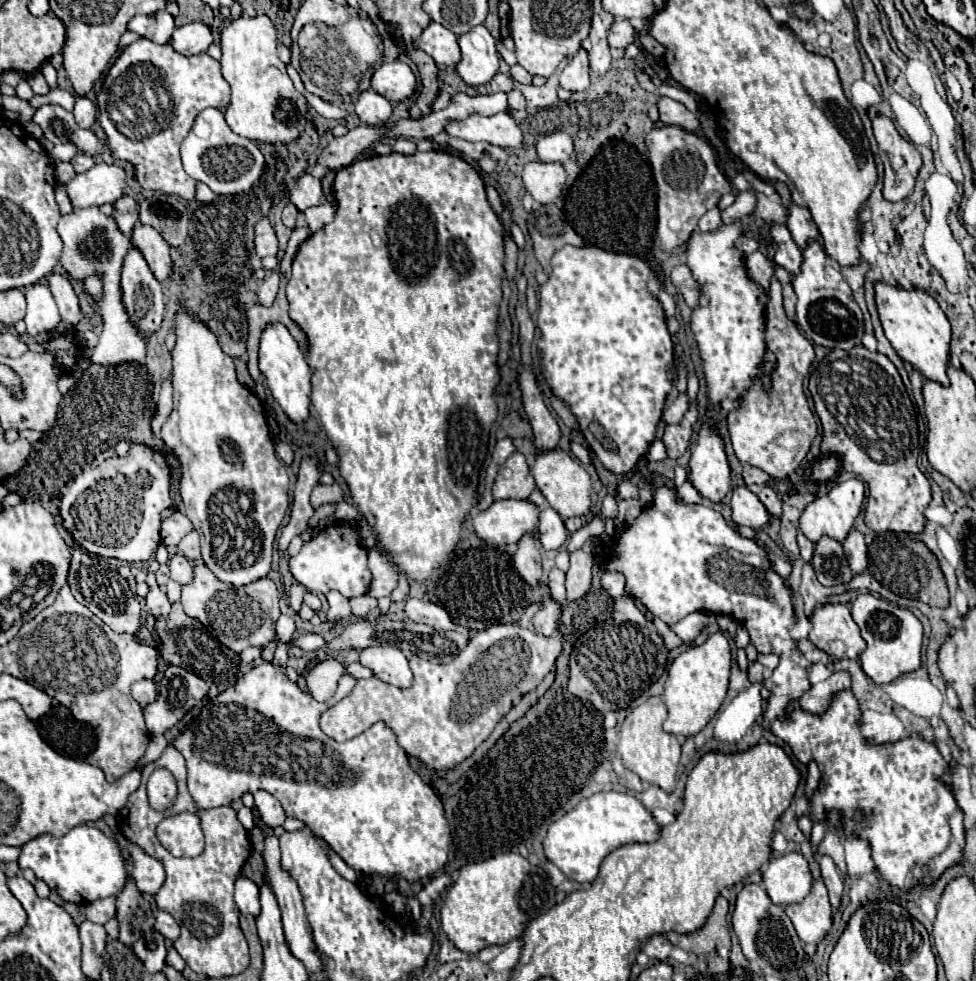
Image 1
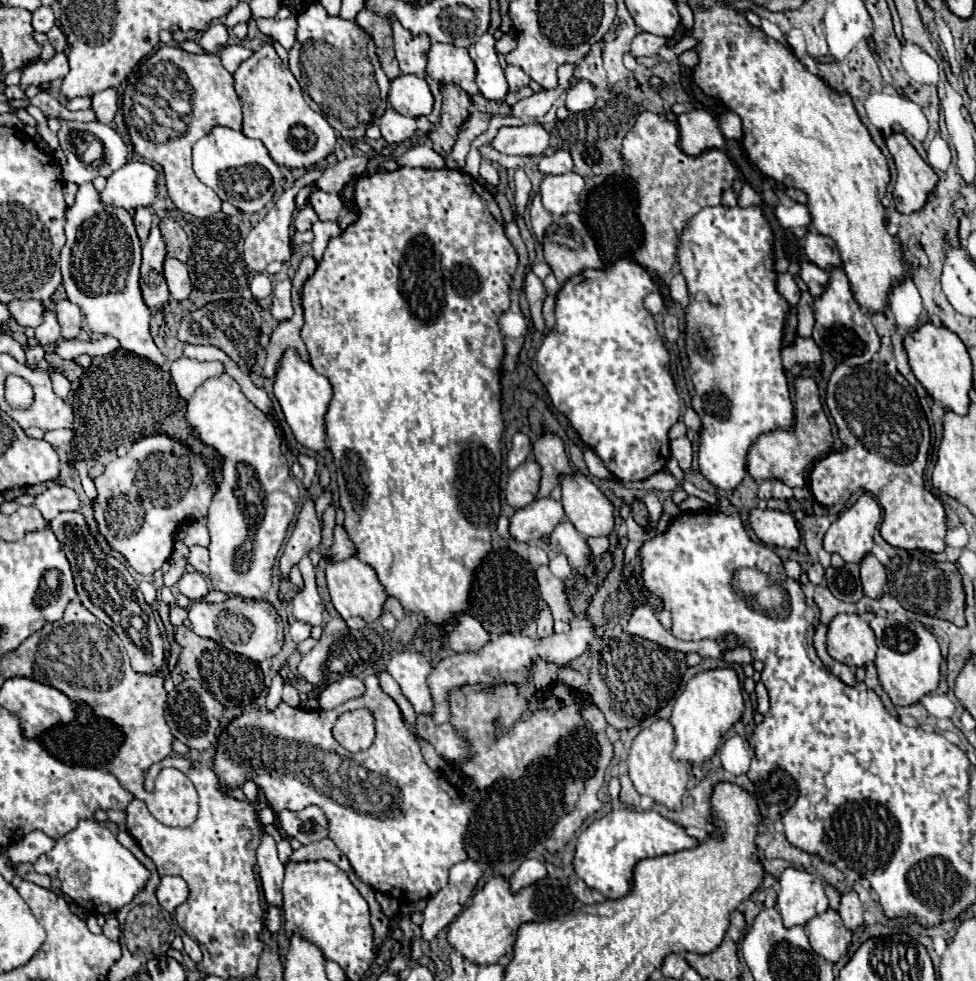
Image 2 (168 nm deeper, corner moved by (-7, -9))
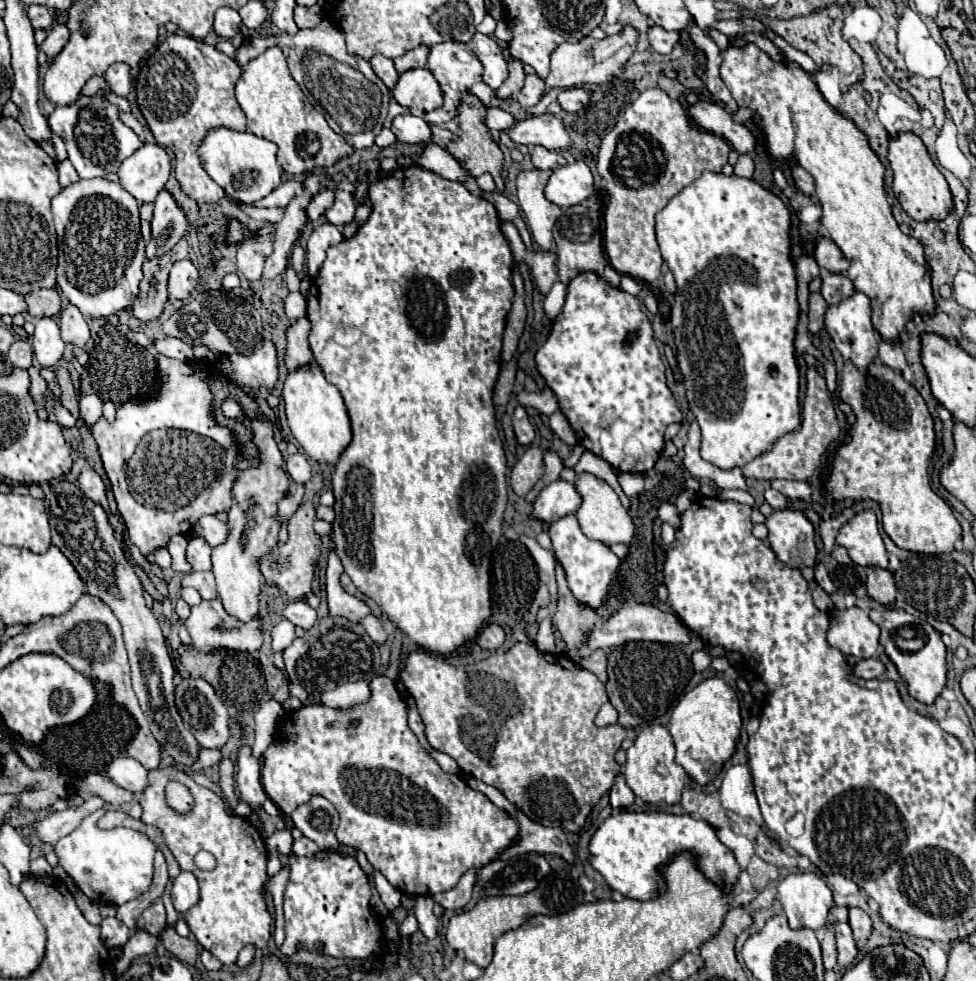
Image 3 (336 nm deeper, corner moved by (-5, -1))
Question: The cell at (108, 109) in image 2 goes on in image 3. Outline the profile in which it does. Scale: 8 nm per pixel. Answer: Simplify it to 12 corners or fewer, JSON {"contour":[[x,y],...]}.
{"contour":[[115,63],[103,75],[109,91],[125,97],[131,89],[131,69]]}

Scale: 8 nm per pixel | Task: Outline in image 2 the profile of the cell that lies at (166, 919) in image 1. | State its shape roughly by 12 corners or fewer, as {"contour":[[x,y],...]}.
{"contour":[[183,935],[183,945],[187,955],[199,963],[203,953],[199,945]]}

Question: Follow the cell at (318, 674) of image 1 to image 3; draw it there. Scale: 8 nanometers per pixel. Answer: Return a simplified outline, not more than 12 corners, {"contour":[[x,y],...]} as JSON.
{"contour":[[365,681],[341,683],[321,693],[327,707],[353,707],[369,699]]}

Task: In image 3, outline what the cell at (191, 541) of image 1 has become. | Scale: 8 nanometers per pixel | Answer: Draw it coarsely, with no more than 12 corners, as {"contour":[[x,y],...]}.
{"contour":[[201,537],[187,547],[187,561],[195,571],[209,571],[211,547]]}

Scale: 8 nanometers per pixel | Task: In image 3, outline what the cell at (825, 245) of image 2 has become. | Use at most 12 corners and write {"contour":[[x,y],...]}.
{"contour":[[827,237],[815,241],[813,257],[825,271],[845,271],[849,261]]}

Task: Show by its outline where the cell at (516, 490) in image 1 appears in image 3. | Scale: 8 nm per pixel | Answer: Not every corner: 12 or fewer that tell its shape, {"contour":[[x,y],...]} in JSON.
{"contour":[[527,447],[511,469],[511,489],[525,497],[543,475],[543,451]]}

